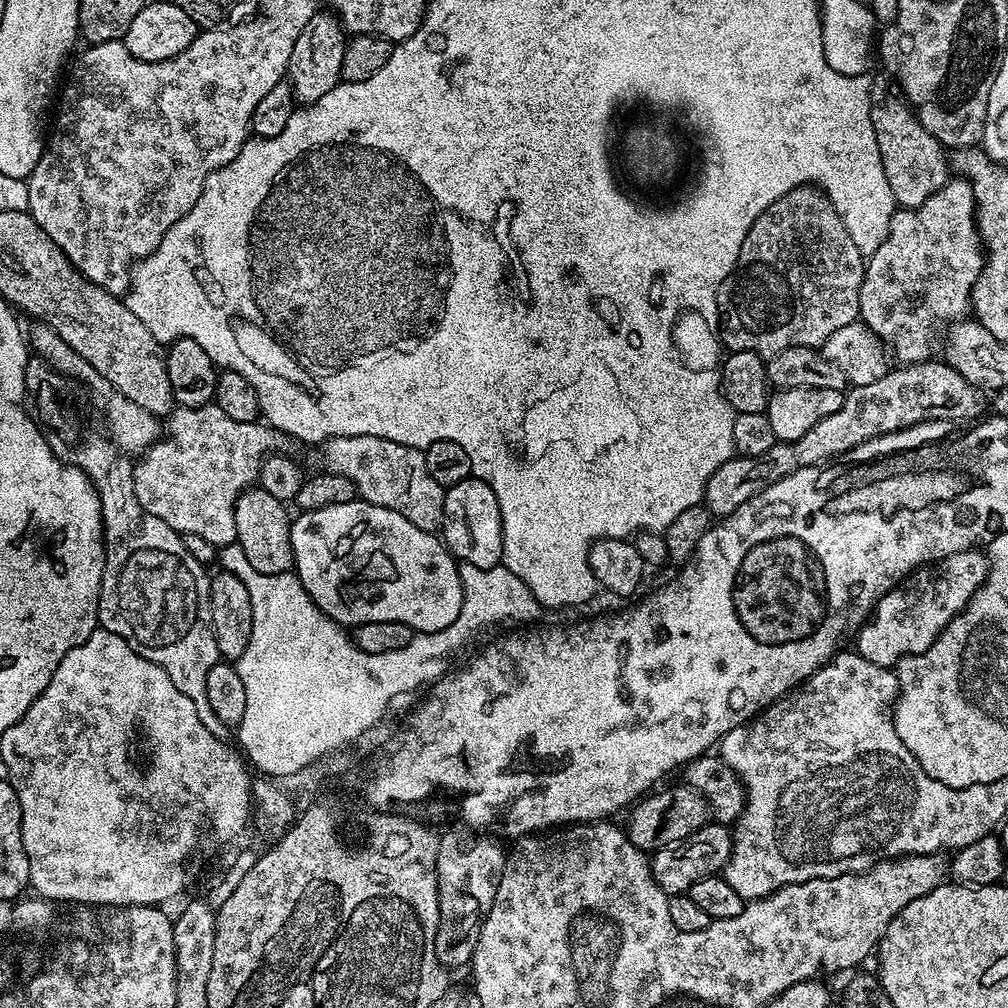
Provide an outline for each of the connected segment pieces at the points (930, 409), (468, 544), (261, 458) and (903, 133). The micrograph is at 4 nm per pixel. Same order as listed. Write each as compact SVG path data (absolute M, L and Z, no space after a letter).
M933 358L925 360L922 364L896 366L887 371L884 377L878 378L876 382L849 387L842 406L834 414L830 414L830 418L822 418L822 422L818 422L818 426L810 426L810 430L806 430L806 434L802 434L802 438L777 442L774 446L770 446L770 450L766 450L764 456L733 455L731 460L722 462L722 466L718 466L718 470L714 470L710 482L706 482L702 501L704 507L713 517L723 518L734 514L734 510L738 510L738 506L742 506L742 502L750 502L750 498L754 498L759 492L766 490L766 486L803 468L815 468L825 462L835 461L837 458L843 457L840 456L843 452L844 455L851 454L859 444L865 444L867 440L873 440L882 434L909 428L920 424L923 420L972 422L983 417L985 415L985 393L981 389L975 388L970 382L966 382L966 378L962 378L962 374L958 374L958 370L951 364L947 362L939 364L938 360Z
M469 478L445 491L442 539L460 564L494 568L503 561L502 510L498 498L494 498L494 490L486 482Z
M214 402L201 408L173 407L166 417L166 431L133 463L134 494L138 494L138 502L142 502L147 512L154 514L154 518L162 518L175 532L199 534L217 546L235 544L234 510L238 498L259 481L264 461L279 453L284 443L284 433L267 423L234 422L234 418L228 417Z
M879 75L871 77L870 122L878 138L882 170L886 170L886 182L890 182L890 194L894 194L897 205L900 208L917 208L930 198L930 194L938 194L938 190L948 183L950 160L930 130L918 122L915 110L898 91L892 77Z

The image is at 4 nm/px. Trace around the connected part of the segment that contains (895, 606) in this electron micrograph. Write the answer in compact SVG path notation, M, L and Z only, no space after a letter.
M973 550L950 554L950 558L937 560L934 564L917 568L902 586L890 589L876 603L870 619L855 637L855 640L857 639L854 644L855 651L883 668L892 668L899 664L904 656L917 656L920 652L924 652L935 642L940 631L968 605L970 598L974 598L974 594L980 588L980 583L988 577L988 566L987 555L983 551Z

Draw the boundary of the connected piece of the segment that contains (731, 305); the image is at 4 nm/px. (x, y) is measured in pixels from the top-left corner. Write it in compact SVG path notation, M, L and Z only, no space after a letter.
M804 188L804 192L792 192L792 196L788 196L788 200L784 200L784 204L780 204L780 208L772 208L772 212L768 212L768 216L762 217L764 220L757 218L760 224L754 222L756 232L751 232L752 236L746 234L748 244L744 244L744 256L740 256L740 272L736 272L736 280L732 280L732 284L728 284L728 288L724 288L724 296L720 296L720 300L724 300L724 308L728 308L728 332L732 332L732 344L736 344L736 340L740 340L740 352L759 352L768 358L777 355L773 360L767 361L768 383L773 389L825 388L826 390L841 390L846 384L842 370L828 361L817 349L830 338L830 334L841 329L842 326L857 323L860 315L860 287L864 277L866 257L858 250L858 246L854 246L842 218L834 210L830 198L822 190L808 192L808 188Z

